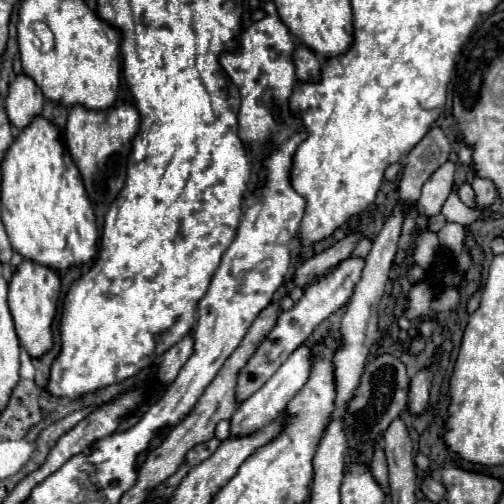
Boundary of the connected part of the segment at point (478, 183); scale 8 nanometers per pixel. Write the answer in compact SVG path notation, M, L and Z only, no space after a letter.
M474 175L472 189L476 193L476 201L478 201L480 209L486 209L494 201L494 197L496 197L496 185L490 179L486 179L486 177Z

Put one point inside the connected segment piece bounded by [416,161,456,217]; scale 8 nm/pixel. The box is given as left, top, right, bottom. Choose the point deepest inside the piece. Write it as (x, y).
(436, 189)

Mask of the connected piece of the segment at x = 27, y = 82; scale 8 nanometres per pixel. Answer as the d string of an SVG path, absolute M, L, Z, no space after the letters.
M26 73L14 75L6 97L6 115L10 123L16 129L26 127L36 115L42 113L42 105L44 105L42 89Z

